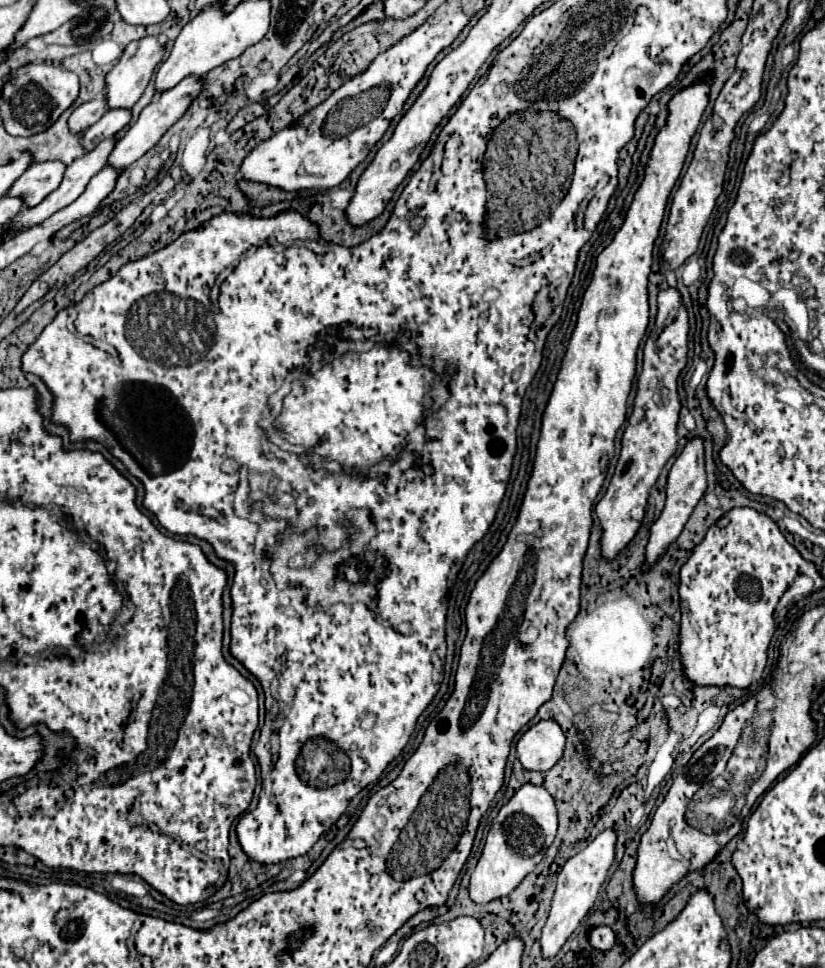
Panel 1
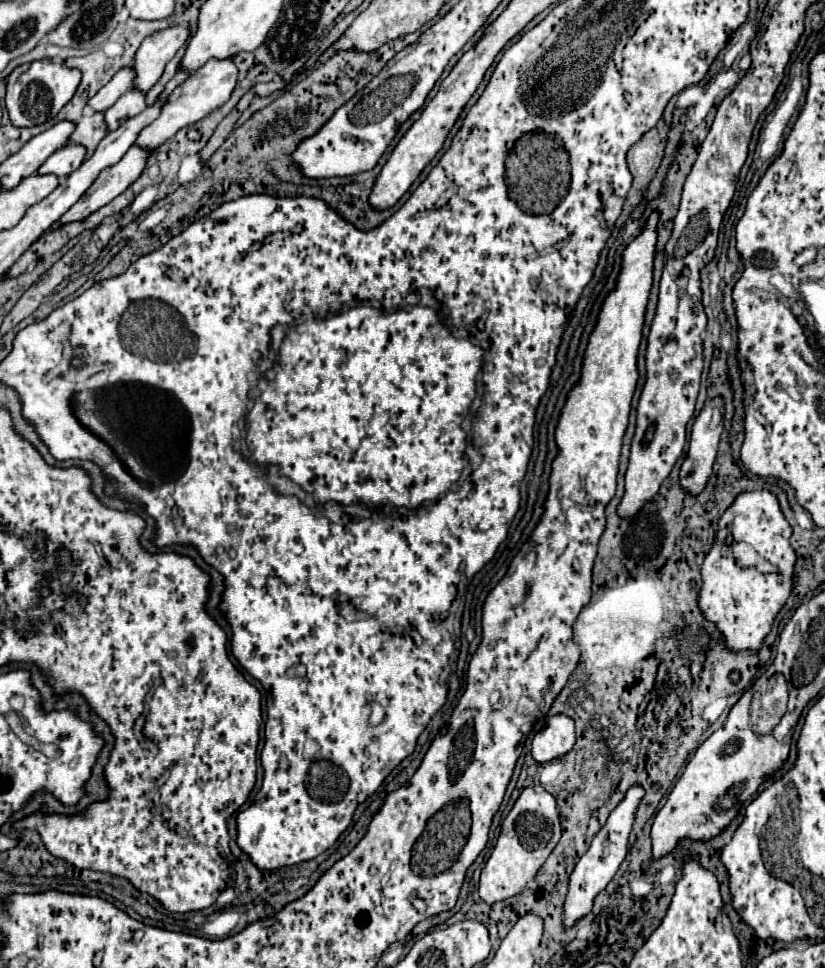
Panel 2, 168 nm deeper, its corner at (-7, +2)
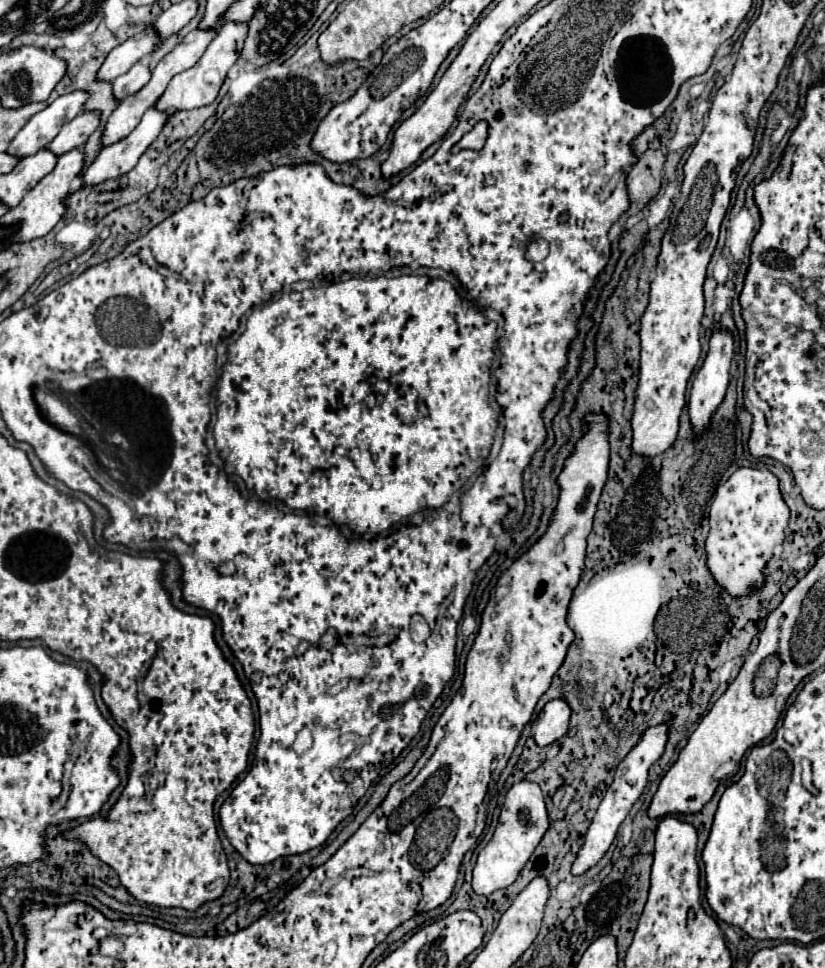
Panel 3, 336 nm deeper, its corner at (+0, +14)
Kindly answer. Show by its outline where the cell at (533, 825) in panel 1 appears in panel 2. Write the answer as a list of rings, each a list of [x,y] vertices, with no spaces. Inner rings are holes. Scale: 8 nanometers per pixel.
[[[525,788],[511,808],[509,816],[501,824],[501,834],[497,846],[493,848],[479,882],[479,896],[487,904],[511,898],[519,894],[525,884],[535,878],[547,856],[553,852],[561,838],[561,824],[555,798],[543,788]]]

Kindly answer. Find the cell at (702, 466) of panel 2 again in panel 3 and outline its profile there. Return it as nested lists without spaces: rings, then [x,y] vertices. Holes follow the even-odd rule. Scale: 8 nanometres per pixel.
[[[724,330],[714,332],[710,338],[708,356],[692,382],[688,414],[690,414],[690,424],[694,426],[694,430],[702,430],[702,426],[706,426],[706,422],[710,422],[710,418],[714,416],[714,410],[718,410],[718,406],[722,404],[722,398],[728,388],[728,370],[730,370],[730,362],[732,362],[732,352],[734,352],[732,334],[724,332]]]

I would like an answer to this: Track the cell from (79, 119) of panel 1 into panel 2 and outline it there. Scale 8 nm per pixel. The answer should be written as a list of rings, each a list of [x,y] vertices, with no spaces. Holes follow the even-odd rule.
[[[125,66],[121,68],[87,104],[93,110],[107,110],[109,106],[113,106],[127,90],[133,88],[133,80],[135,80],[135,68],[133,66]]]

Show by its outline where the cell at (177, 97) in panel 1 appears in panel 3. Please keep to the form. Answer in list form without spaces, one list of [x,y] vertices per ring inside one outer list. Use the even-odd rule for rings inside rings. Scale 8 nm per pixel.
[[[226,22],[216,38],[208,44],[206,52],[202,54],[202,58],[188,70],[176,74],[166,92],[160,96],[160,100],[156,102],[158,110],[166,110],[168,114],[174,114],[174,112],[180,112],[180,110],[194,110],[194,108],[200,108],[200,106],[206,106],[206,104],[212,104],[224,84],[224,78],[228,74],[228,70],[234,66],[234,62],[238,60],[238,52],[242,50],[242,44],[244,44],[244,38],[246,38],[246,30],[248,30],[248,24],[234,24],[234,22]]]

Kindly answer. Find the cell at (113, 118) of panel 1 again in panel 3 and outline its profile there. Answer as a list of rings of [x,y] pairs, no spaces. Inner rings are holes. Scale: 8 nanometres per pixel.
[[[146,60],[136,62],[126,74],[118,76],[112,82],[112,94],[118,102],[122,102],[124,98],[134,96],[138,90],[142,90],[148,84],[148,80],[150,80],[150,70],[148,70]]]

